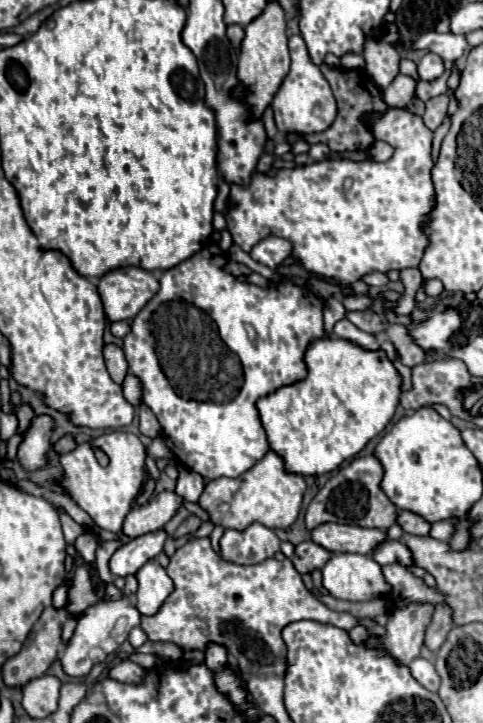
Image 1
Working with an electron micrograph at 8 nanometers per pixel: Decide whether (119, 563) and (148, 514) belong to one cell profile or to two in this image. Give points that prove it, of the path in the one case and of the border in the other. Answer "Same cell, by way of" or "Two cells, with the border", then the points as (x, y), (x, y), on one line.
Two cells, with the border (132, 539), (137, 538), (138, 536), (143, 536), (144, 534), (149, 534), (150, 532), (157, 532), (158, 530), (164, 529)

